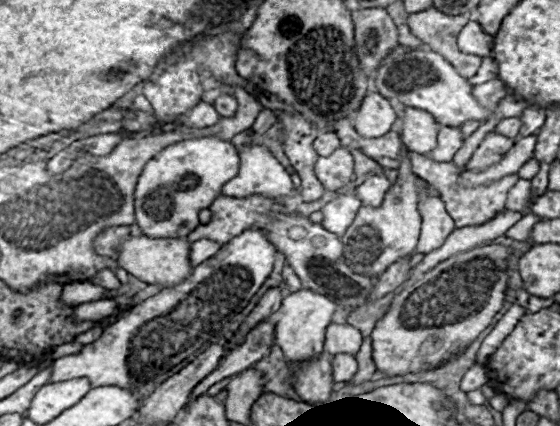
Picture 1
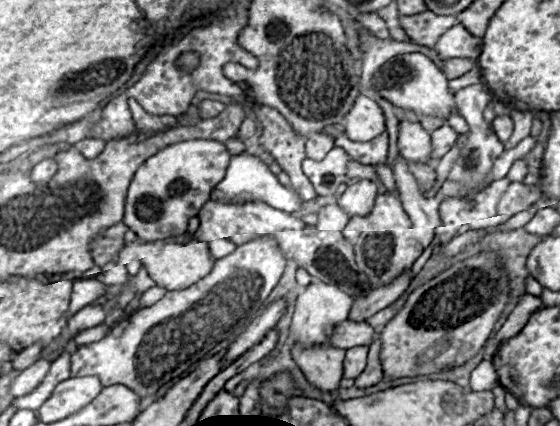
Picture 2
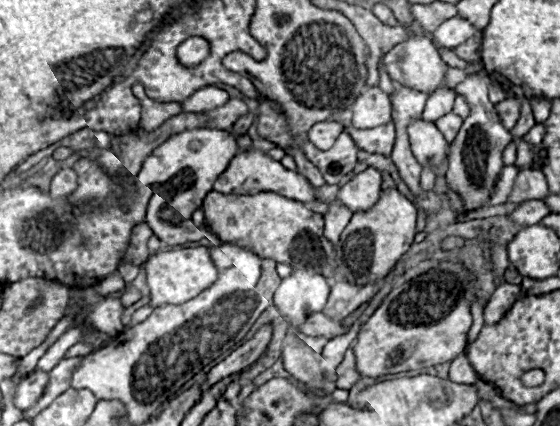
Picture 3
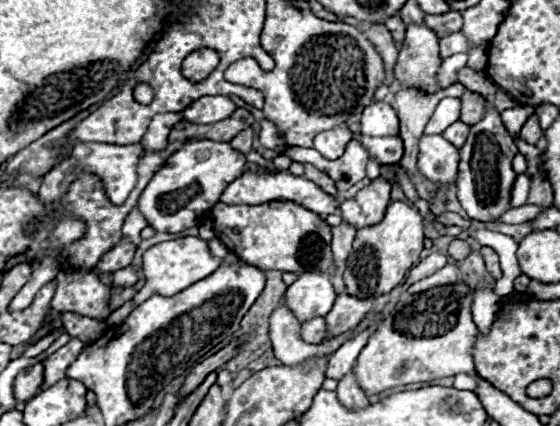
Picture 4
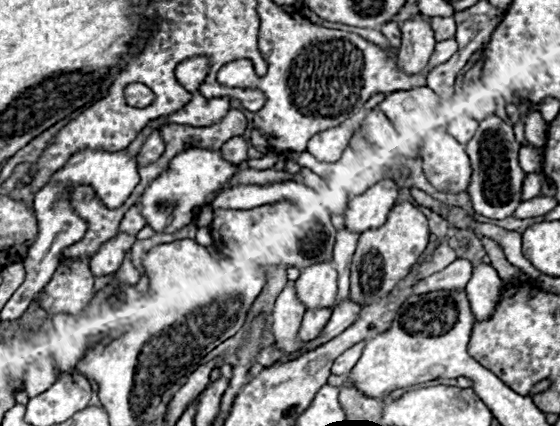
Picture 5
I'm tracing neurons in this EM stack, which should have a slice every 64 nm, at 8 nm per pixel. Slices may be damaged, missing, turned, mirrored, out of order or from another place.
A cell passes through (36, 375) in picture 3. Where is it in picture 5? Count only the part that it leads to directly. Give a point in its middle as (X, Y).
(38, 378)

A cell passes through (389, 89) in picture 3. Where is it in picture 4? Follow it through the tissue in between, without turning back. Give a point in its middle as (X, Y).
(379, 35)

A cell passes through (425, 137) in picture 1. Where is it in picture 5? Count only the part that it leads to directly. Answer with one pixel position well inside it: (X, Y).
(446, 165)

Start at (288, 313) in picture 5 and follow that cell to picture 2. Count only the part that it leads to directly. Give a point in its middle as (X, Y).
(323, 366)

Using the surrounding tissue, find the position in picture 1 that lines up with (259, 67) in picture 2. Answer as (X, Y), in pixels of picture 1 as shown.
(271, 64)

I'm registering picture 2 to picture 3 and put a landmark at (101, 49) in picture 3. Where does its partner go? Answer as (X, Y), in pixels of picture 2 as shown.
(97, 61)

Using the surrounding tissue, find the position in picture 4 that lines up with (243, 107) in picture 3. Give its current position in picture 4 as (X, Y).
(251, 116)

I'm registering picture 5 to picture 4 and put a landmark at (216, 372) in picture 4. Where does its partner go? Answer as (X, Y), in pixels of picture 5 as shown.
(221, 369)

